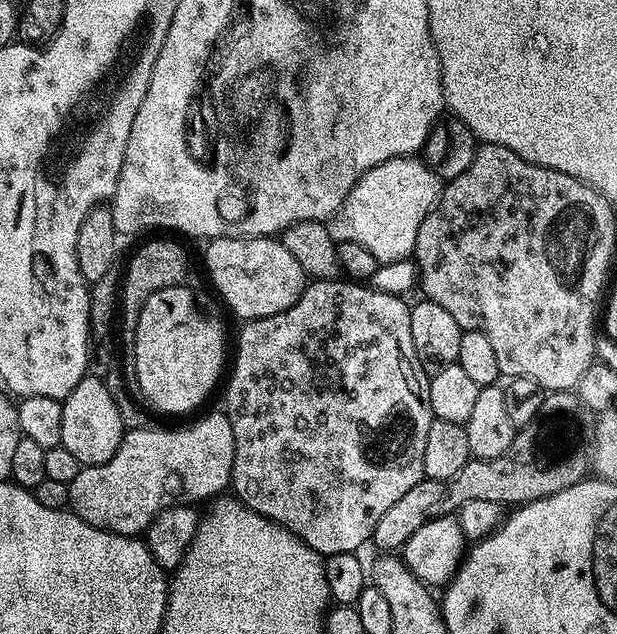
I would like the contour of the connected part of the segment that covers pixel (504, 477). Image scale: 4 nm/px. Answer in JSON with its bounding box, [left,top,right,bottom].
[371,393,586,552]

